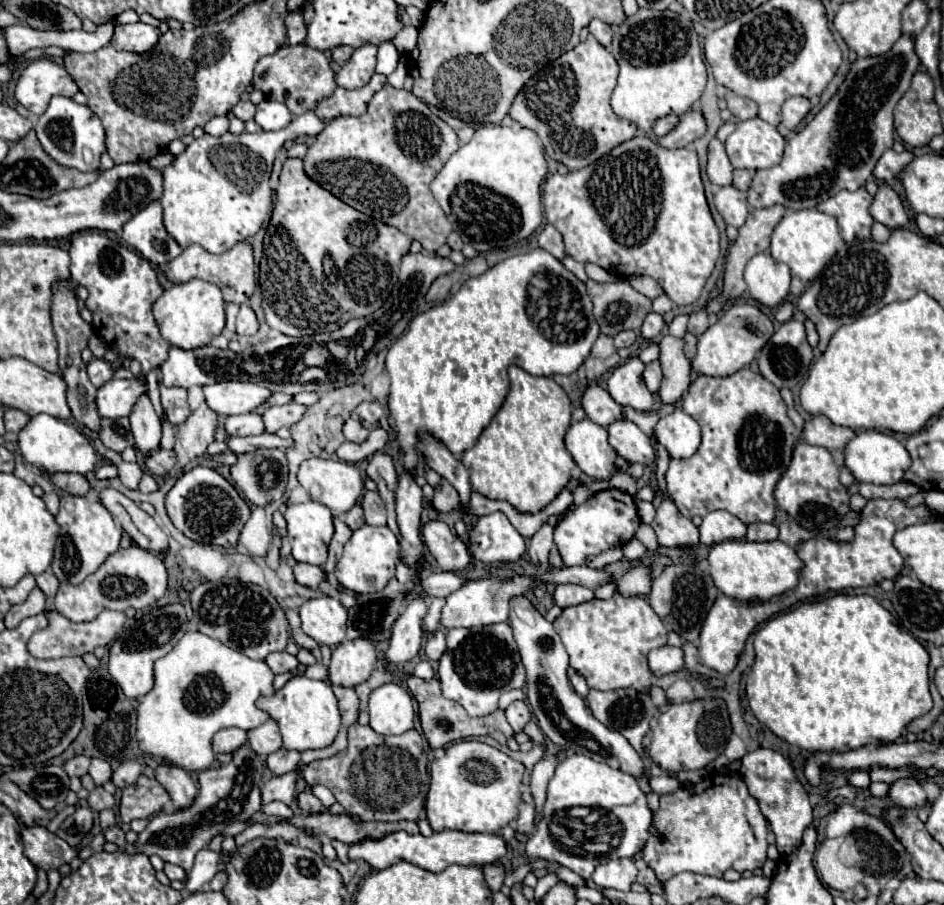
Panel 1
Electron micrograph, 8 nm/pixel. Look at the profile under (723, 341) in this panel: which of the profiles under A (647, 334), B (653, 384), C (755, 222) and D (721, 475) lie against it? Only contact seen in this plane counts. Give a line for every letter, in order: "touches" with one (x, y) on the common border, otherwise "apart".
A: apart
B: apart
C: touches (726, 307)
D: touches (725, 375)

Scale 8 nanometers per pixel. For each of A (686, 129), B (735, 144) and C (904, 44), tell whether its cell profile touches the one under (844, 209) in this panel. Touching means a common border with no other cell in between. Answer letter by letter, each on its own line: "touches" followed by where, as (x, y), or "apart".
A: apart
B: apart
C: touches (837, 193)

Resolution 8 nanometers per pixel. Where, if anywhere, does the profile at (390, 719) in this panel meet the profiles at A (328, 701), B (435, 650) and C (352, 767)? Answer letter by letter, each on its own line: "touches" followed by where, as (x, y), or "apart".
A: apart
B: apart
C: touches (388, 734)

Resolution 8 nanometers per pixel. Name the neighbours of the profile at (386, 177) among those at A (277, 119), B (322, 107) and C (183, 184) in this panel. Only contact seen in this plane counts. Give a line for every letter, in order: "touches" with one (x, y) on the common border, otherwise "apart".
A: apart
B: touches (361, 113)
C: touches (321, 129)

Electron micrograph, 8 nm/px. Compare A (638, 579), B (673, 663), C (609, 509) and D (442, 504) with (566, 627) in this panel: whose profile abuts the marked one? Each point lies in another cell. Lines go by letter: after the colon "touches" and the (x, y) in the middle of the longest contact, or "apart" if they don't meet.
A: touches (630, 594)
B: touches (648, 664)
C: apart
D: apart

